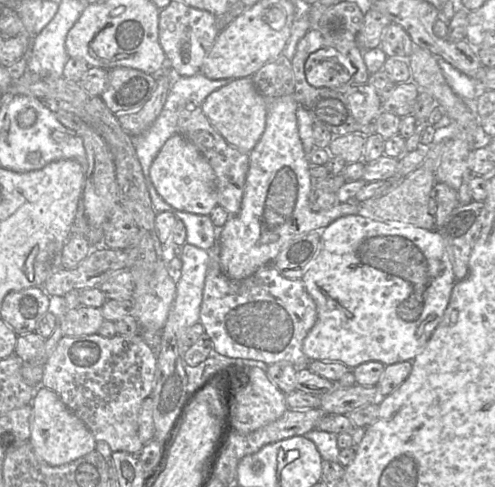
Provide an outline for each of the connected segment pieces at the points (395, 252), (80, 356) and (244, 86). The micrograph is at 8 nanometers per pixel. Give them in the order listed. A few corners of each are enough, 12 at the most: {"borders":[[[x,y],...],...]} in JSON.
{"borders":[[[346,215],[301,278],[311,361],[413,359],[456,283],[438,230]],[[140,335],[63,336],[41,385],[138,455],[157,357]],[[252,77],[213,91],[201,108],[224,139],[249,153],[267,103]]]}

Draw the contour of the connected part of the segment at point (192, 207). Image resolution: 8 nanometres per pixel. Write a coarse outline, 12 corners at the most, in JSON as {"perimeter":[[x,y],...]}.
{"perimeter":[[172,135],[149,175],[176,210],[209,215],[216,175],[197,147]]}

